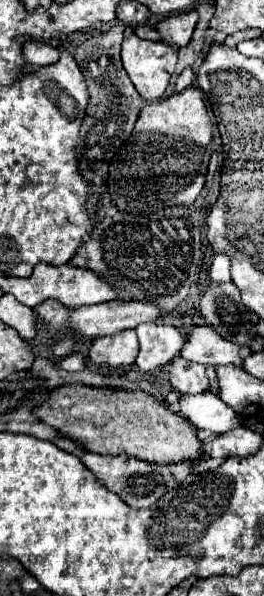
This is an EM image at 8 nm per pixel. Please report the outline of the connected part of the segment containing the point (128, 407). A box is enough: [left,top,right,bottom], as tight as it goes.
[35,383,203,465]

